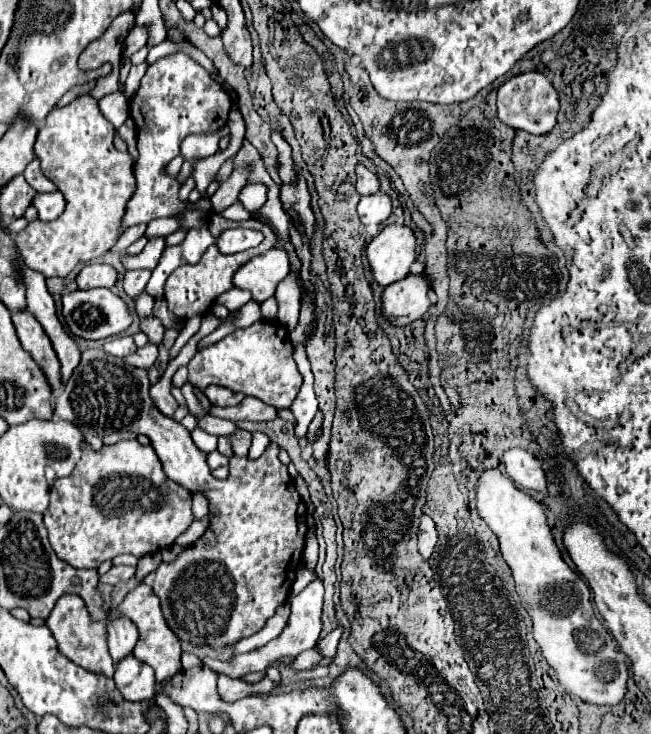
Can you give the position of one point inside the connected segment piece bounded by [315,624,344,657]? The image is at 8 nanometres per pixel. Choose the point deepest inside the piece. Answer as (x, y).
(327, 646)

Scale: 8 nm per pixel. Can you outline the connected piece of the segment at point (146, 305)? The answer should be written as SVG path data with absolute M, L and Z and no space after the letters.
M142 292L142 294L134 300L134 304L136 304L136 312L138 312L138 316L152 316L154 300L152 300L146 292Z

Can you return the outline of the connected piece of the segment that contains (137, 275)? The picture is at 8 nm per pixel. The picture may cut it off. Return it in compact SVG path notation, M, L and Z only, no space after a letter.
M128 270L124 274L124 290L128 296L138 296L150 278L150 270Z

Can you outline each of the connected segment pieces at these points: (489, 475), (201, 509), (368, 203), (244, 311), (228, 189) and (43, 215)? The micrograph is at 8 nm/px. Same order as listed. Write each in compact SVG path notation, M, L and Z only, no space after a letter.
M490 468L482 470L476 480L476 512L478 516L488 524L488 528L496 534L500 542L500 554L504 562L512 570L512 578L516 582L516 592L522 600L522 606L532 618L532 634L538 642L542 656L546 662L554 668L560 684L566 688L568 694L600 706L614 706L618 704L626 694L626 680L628 680L628 666L624 660L624 654L616 650L614 638L610 638L610 632L602 626L602 622L594 616L592 604L590 604L590 588L580 578L578 572L574 572L564 560L562 554L552 538L552 532L546 524L546 516L542 512L542 506L522 490L514 486L514 482L504 476L500 470Z
M195 494L192 498L194 520L203 518L208 513L208 500L202 494Z
M376 192L374 196L362 196L358 202L358 216L364 226L382 224L392 214L390 196Z
M250 300L242 308L238 308L236 312L232 312L230 318L222 320L212 334L208 334L206 338L202 338L200 344L198 344L198 348L204 348L204 346L208 346L208 344L212 344L212 342L228 336L230 332L234 332L238 328L248 328L256 320L260 320L260 304L254 302L254 300Z
M246 168L244 170L234 170L232 176L216 190L216 194L210 198L212 200L212 208L216 212L226 210L228 206L232 206L238 200L238 192L244 188L246 176L248 176L248 170Z
M58 190L56 192L38 192L32 200L32 206L38 210L40 220L54 220L64 210L64 198Z

